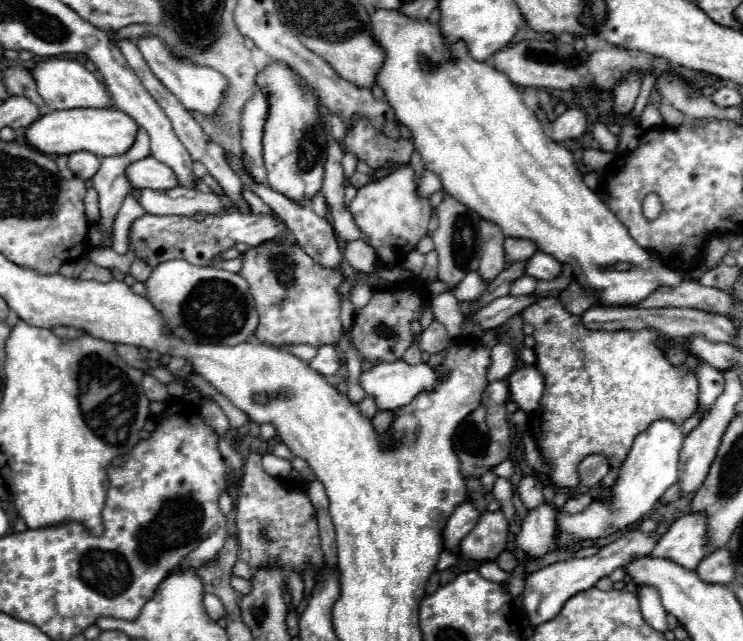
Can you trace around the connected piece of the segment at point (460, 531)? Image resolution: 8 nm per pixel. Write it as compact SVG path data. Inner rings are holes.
M464 500L462 504L458 504L450 516L450 520L446 522L444 528L444 546L448 550L458 552L458 540L462 540L462 536L466 536L466 532L470 532L478 520L480 520L482 512L474 506L472 500Z

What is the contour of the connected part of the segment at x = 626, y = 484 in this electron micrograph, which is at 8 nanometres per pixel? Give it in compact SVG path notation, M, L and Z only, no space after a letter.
M662 418L652 422L642 434L634 438L632 450L622 464L622 472L612 486L610 500L594 500L586 510L574 516L558 514L558 546L574 548L582 540L598 540L610 536L612 532L636 524L644 518L646 512L654 506L654 502L678 480L678 466L680 466L680 450L684 444L682 426Z

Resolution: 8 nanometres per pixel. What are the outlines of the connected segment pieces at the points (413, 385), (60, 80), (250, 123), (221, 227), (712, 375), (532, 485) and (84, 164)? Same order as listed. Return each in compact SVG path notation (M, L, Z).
M396 360L396 362L390 362L390 364L382 362L382 364L376 364L374 368L370 368L368 372L362 372L360 384L366 390L366 394L376 400L376 404L378 404L380 410L398 410L398 408L410 404L412 398L418 392L436 388L436 384L438 384L438 372L436 372L436 368L432 368L428 364L410 366L410 364L402 362L402 360Z
M50 58L42 60L34 66L34 82L38 86L38 94L44 98L48 108L66 110L66 108L114 108L108 88L84 68L78 60L70 58Z
M256 90L256 94L246 102L242 112L242 162L250 168L254 180L266 182L266 170L262 164L262 128L266 120L266 96Z
M232 212L230 216L206 216L202 222L188 218L188 216L154 216L144 214L142 218L134 220L130 226L132 244L136 248L136 256L146 260L150 266L158 266L160 262L182 258L190 264L208 266L212 264L214 256L232 248L236 242L246 246L258 246L264 240L284 238L290 234L288 226L276 214L254 214L254 212Z
M702 364L696 370L698 382L700 382L700 406L704 408L704 412L710 410L710 406L714 404L714 400L720 396L722 388L724 388L724 378L722 372L716 368L710 368L710 364Z
M536 474L524 476L522 482L520 482L520 486L518 486L518 492L520 492L520 498L526 504L526 508L536 508L544 500L542 486L540 486L540 480L538 480Z
M76 152L76 154L70 154L68 166L70 166L70 170L74 174L82 176L82 180L88 180L98 172L100 158L96 154L92 154L92 152Z

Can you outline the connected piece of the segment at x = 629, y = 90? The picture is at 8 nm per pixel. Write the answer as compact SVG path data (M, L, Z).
M634 72L634 76L626 76L626 80L622 80L618 88L614 88L614 106L610 110L610 116L628 116L634 108L638 92L640 92L640 80L638 74Z

